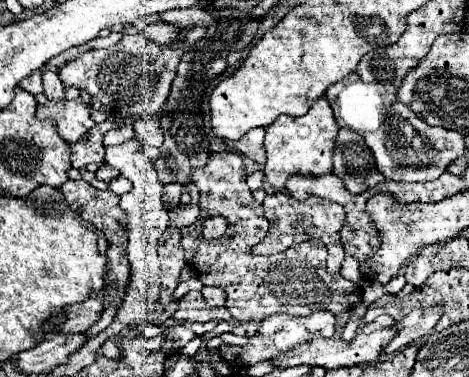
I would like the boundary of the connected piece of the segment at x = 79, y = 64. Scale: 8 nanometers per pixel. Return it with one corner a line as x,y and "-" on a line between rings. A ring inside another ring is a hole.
136,33
136,35
124,35
114,47
90,49
78,55
70,63
66,63
58,71
58,75
64,85
86,89
100,103
116,109
114,115
118,119
150,117
162,111
162,105
166,103
172,81
176,77
176,69
172,67
172,63
168,65
168,61
170,57
162,53
162,47
154,45
144,35
-
164,57
166,57
166,65
164,65

